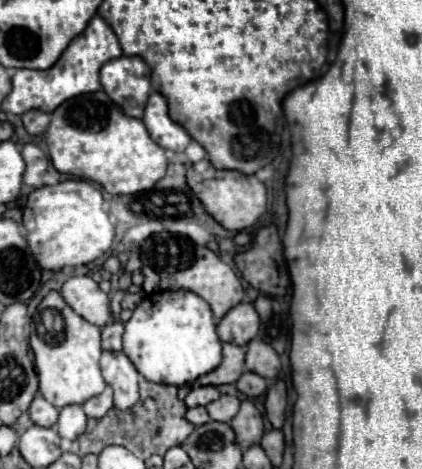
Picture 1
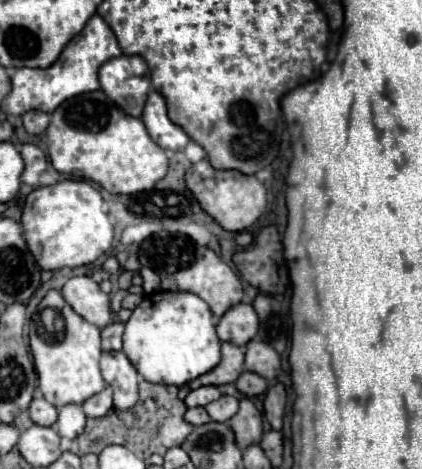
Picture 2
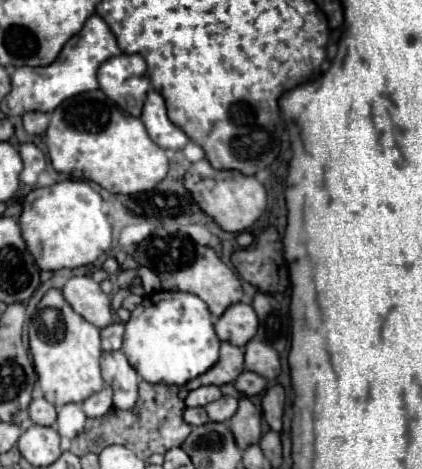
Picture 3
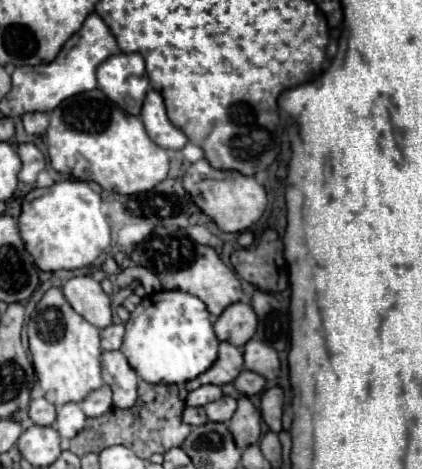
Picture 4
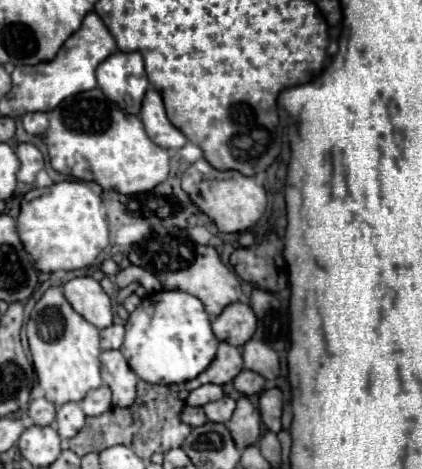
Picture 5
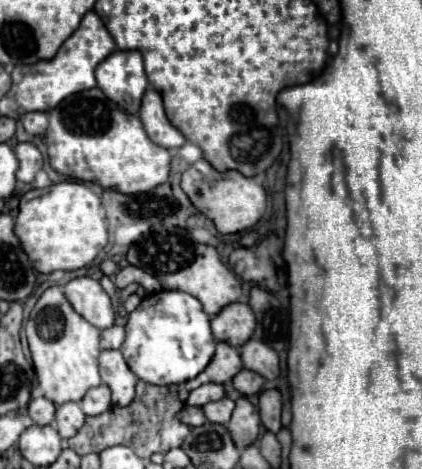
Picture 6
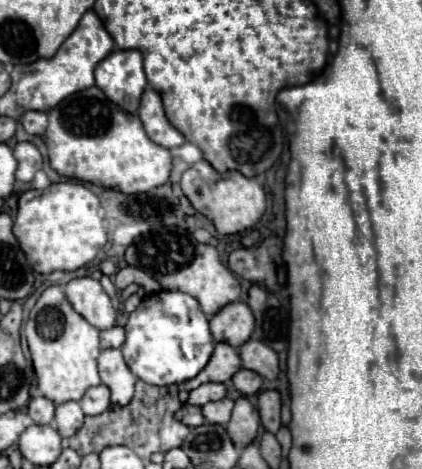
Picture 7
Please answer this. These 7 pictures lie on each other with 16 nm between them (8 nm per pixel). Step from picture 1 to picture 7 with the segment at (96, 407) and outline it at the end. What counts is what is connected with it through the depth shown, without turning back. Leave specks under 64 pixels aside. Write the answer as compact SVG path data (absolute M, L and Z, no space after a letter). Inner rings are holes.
M100 384L96 388L90 388L84 398L80 400L80 406L82 410L88 414L88 416L96 416L96 414L102 414L104 410L110 408L110 392L108 392L108 386Z

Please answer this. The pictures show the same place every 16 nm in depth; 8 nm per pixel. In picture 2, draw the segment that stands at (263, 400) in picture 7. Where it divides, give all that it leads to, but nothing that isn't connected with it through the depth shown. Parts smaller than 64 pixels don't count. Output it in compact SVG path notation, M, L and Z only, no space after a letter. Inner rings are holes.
M274 384L268 388L264 398L264 410L266 418L272 424L274 430L282 430L282 418L284 418L284 406L286 406L286 390L284 384Z

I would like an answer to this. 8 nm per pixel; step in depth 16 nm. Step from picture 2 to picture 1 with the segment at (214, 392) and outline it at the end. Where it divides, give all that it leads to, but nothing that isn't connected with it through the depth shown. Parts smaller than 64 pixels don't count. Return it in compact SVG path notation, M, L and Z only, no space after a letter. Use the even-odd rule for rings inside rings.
M198 386L198 388L192 388L188 392L188 396L184 398L184 404L188 408L194 408L194 406L206 406L214 400L220 398L220 392L214 388L214 386Z

